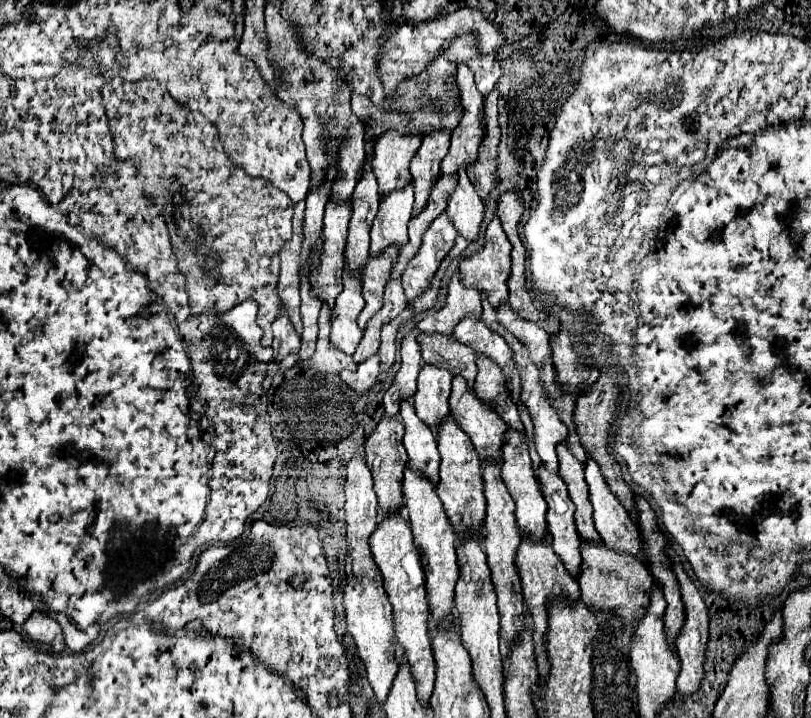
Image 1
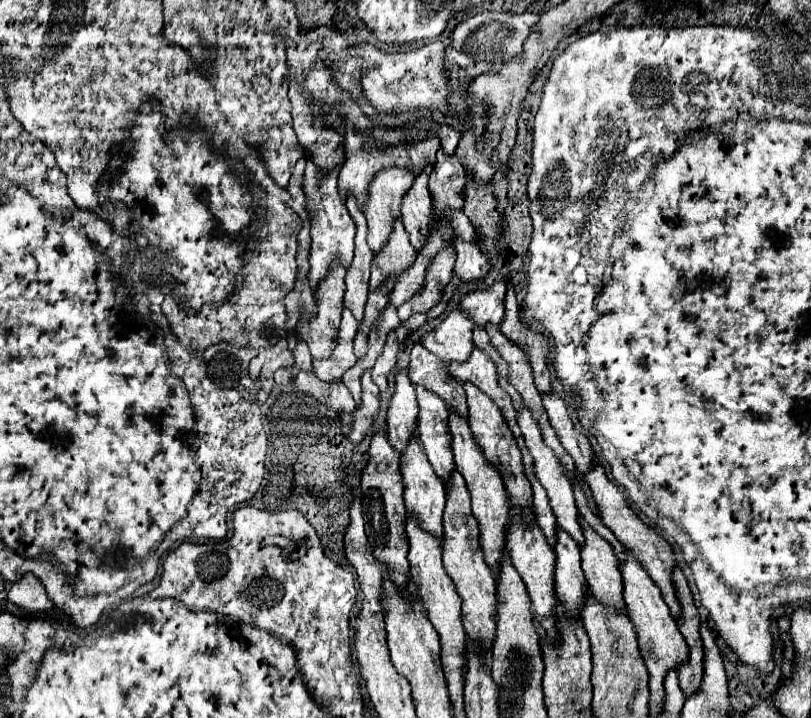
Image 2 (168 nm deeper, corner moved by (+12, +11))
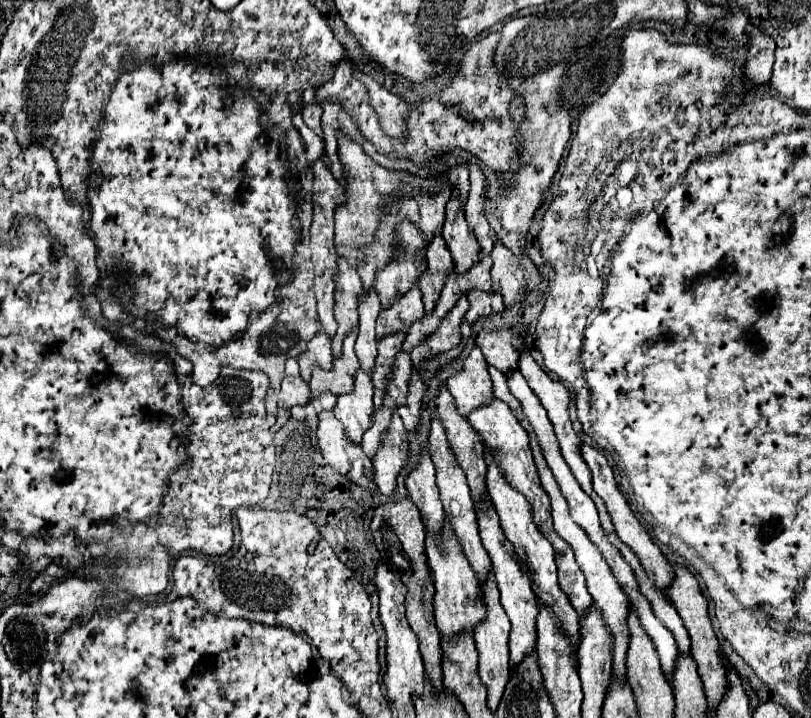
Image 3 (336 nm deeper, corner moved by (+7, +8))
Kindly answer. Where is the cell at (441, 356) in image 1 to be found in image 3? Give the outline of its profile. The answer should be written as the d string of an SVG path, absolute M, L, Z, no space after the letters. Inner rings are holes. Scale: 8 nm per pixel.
M446 387L440 389L436 403L438 419L444 423L448 443L468 479L470 491L484 491L484 495L488 495L488 489L484 487L484 471L488 471L488 467L484 467L484 445L478 433L458 413L454 399Z

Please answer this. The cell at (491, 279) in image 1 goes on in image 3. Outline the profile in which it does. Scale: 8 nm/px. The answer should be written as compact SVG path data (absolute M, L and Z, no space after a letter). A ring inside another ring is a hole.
M514 329L504 331L482 331L476 339L476 345L482 349L484 357L492 367L498 371L512 371L512 367L518 369L520 351L528 351L522 341L518 341L518 333Z

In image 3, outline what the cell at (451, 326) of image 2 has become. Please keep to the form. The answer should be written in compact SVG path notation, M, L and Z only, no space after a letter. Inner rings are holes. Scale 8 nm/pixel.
M474 347L470 351L470 357L464 359L464 369L456 371L456 375L448 381L448 391L454 397L456 409L464 419L476 409L484 407L484 403L492 403L494 389L492 379L488 375L486 359L480 351L480 347Z

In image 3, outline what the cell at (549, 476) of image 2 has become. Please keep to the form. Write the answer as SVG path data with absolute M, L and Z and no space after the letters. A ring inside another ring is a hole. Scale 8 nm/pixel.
M488 365L488 371L490 371L490 377L492 377L492 381L494 381L494 395L496 395L500 401L508 403L508 407L512 409L512 413L516 415L516 419L520 419L520 425L522 425L522 427L528 431L528 435L530 435L530 449L532 449L532 453L534 453L534 461L536 461L536 467L538 467L538 473L540 473L540 481L542 481L542 487L544 487L544 491L548 493L550 503L552 503L554 531L574 549L576 561L578 561L578 565L580 565L580 569L582 569L582 573L584 573L584 577L586 577L588 593L592 595L592 605L596 607L596 611L600 609L600 615L604 615L604 619L606 619L606 623L608 623L608 629L610 629L610 635L612 635L612 673L616 675L616 679L620 679L622 683L626 683L624 659L626 659L626 645L628 645L628 625L626 625L626 619L628 619L628 613L630 613L630 611L628 611L628 609L630 609L630 603L628 603L628 599L624 597L624 591L618 587L616 579L612 579L612 575L610 575L610 571L608 571L608 565L606 565L604 557L600 555L600 551L594 547L594 543L588 539L588 535L584 535L584 529L578 527L578 525L572 521L572 517L570 517L570 513L568 513L568 505L566 505L566 501L564 501L564 497L562 497L562 493L560 493L560 487L558 487L558 483L556 483L552 471L548 469L548 465L546 465L546 461L544 461L544 457L542 457L542 449L540 449L540 445L538 445L538 441L536 441L536 433L534 433L534 429L530 427L528 419L524 417L524 411L522 411L522 407L520 407L520 401L516 401L516 397L510 393L508 383L506 383L504 375L502 375L498 369L494 369L494 367Z

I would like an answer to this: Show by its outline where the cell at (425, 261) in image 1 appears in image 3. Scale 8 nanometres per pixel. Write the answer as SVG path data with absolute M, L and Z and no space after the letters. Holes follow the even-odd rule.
M466 295L460 297L458 305L448 313L448 317L442 321L440 329L436 335L432 335L430 339L426 339L420 347L414 349L412 353L412 363L418 371L422 371L422 363L430 357L436 357L440 353L446 353L450 349L456 349L460 347L462 343L462 333L460 333L460 325L462 325L462 319L468 311L468 299Z

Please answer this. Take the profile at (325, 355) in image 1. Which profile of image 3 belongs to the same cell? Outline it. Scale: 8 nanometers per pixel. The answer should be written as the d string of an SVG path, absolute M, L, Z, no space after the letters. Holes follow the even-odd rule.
M334 411L320 413L320 427L318 427L318 445L324 455L324 461L340 475L350 479L352 483L376 491L376 483L372 483L372 463L364 455L360 445L352 445L346 435L342 423L334 419Z

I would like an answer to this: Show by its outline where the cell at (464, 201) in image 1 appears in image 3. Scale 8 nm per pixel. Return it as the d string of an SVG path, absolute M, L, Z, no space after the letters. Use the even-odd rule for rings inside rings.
M474 289L474 291L468 293L468 303L470 303L470 309L466 313L468 325L474 325L480 317L488 317L492 313L502 313L504 311L502 297L496 291L484 293L484 291Z

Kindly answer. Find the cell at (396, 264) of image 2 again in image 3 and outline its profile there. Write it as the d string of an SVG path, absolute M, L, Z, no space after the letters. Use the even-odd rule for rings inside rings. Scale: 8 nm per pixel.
M414 285L406 295L398 297L390 309L380 311L376 331L378 331L378 335L388 335L388 331L400 331L406 335L410 331L412 323L420 321L422 317L424 317L422 293L420 293L418 285Z

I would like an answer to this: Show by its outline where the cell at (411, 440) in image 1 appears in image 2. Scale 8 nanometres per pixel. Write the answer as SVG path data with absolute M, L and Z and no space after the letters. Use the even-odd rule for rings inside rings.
M411 436L411 440L407 442L407 450L403 450L401 456L401 476L403 476L403 486L405 486L405 506L409 512L415 512L415 516L419 516L419 522L423 528L427 528L431 534L437 534L441 538L443 534L443 506L445 506L445 490L443 490L443 482L439 480L439 476L435 476L435 470L431 468L427 454L423 452L423 446L419 444L419 438Z

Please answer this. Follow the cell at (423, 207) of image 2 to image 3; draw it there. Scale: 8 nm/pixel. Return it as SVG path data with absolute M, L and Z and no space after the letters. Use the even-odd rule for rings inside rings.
M434 235L432 243L426 245L426 273L420 277L422 303L426 313L430 315L436 309L440 293L444 289L446 277L454 271L454 263L450 251L442 239L442 235Z

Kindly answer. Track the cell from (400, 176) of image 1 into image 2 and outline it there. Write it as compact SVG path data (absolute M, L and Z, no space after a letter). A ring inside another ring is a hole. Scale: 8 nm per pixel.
M389 166L375 174L367 188L365 200L365 216L369 224L367 244L373 252L377 252L391 232L391 222L399 216L399 206L403 194L411 188L415 176L411 170Z

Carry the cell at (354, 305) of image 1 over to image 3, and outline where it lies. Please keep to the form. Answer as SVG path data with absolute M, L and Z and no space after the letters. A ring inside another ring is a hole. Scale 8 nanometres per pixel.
M360 369L360 373L356 375L356 383L354 383L354 393L350 395L338 395L338 403L334 407L334 415L336 419L344 425L346 429L346 437L354 443L360 445L360 439L364 435L364 431L368 431L368 427L372 427L372 383L368 379L368 375L364 375L366 371Z

